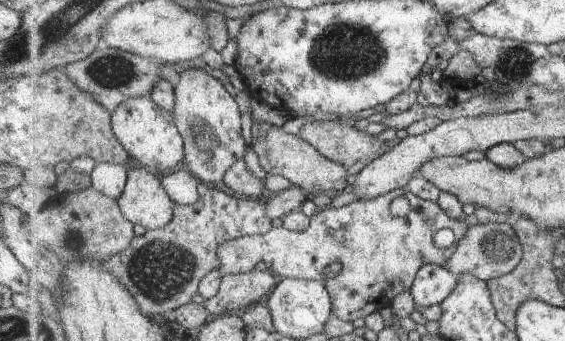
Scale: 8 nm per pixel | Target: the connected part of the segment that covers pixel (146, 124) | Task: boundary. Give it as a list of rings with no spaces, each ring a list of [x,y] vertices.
[[[151,95],[139,96],[119,104],[113,113],[113,132],[124,144],[128,154],[143,167],[160,177],[171,174],[181,162],[187,161],[187,145],[171,112],[161,108]]]

